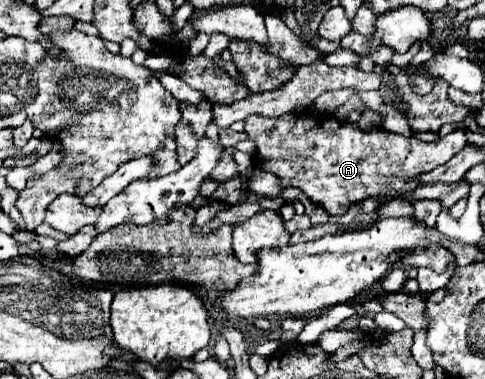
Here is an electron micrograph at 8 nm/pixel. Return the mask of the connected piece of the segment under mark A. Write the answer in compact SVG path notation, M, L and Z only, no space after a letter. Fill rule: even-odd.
M282 114L278 118L248 116L246 134L256 142L256 164L282 178L282 188L300 188L314 204L324 206L332 216L346 214L348 208L368 196L398 194L414 190L418 176L446 164L468 142L466 132L454 130L436 142L406 138L388 130L360 132L356 124L328 122L332 116ZM328 124L334 124L328 130ZM328 186L332 190L328 190Z

